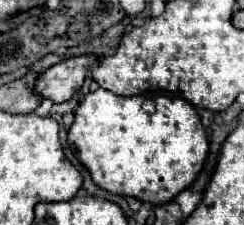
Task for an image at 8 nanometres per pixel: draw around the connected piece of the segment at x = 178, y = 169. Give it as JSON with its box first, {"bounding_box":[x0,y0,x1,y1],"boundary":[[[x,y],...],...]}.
{"bounding_box":[67,88,209,206],"boundary":[[[103,88],[89,92],[75,110],[75,122],[69,128],[67,140],[77,148],[79,162],[89,170],[91,180],[99,188],[159,206],[171,202],[197,178],[207,158],[209,140],[197,110],[187,100],[179,96],[155,96],[155,103],[152,99],[143,100],[145,96],[117,96]]]}

